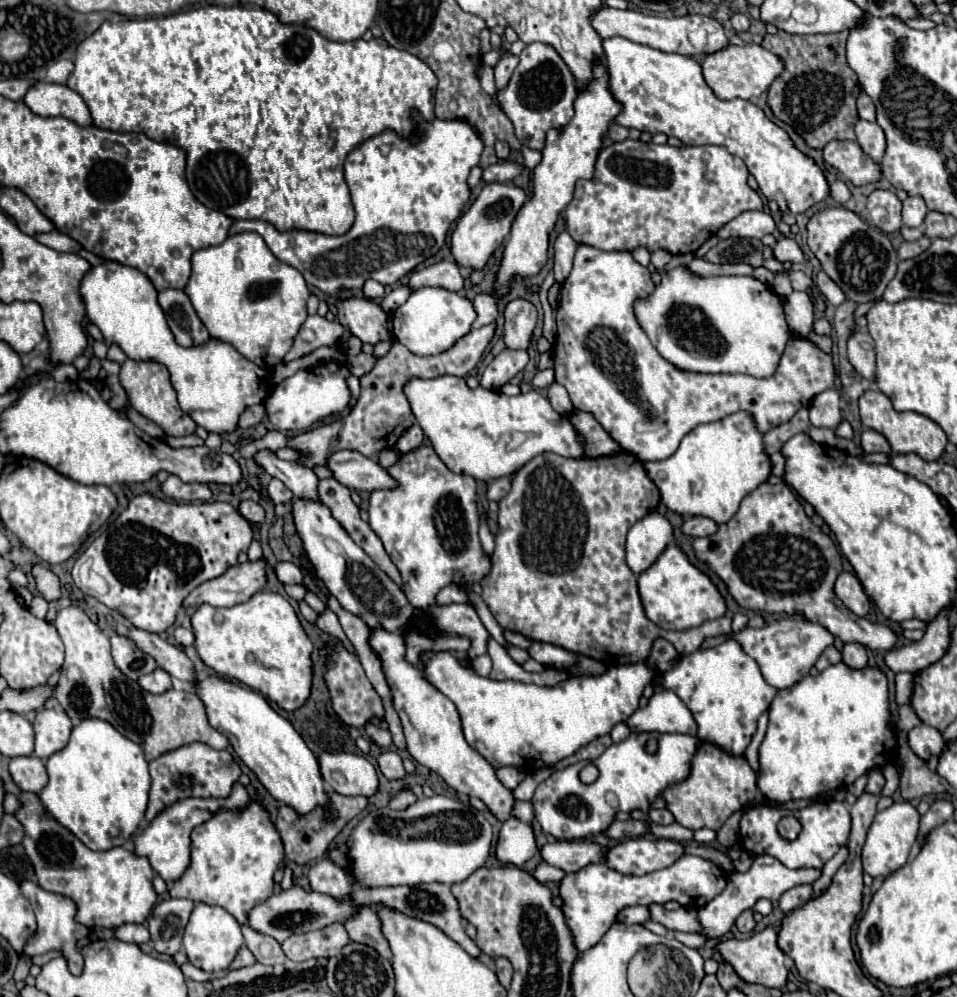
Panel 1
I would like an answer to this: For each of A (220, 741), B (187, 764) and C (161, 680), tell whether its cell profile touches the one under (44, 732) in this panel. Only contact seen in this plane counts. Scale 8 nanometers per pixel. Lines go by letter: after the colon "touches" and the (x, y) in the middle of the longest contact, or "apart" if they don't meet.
A: touches (67, 716)
B: apart
C: apart

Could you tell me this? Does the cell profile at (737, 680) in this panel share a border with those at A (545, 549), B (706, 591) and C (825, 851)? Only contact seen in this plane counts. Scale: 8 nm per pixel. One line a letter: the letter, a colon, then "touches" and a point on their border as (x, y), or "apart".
A: touches (689, 653)
B: apart
C: apart

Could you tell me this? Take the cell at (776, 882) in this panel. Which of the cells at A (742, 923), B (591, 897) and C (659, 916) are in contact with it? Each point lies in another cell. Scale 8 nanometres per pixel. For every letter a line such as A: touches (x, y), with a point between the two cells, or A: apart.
A: touches (741, 913)
B: touches (717, 895)
C: touches (699, 921)

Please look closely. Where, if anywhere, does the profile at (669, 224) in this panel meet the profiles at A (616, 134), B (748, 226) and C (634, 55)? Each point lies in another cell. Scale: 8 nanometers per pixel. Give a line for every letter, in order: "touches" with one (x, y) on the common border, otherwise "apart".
A: touches (624, 139)
B: touches (736, 217)
C: touches (727, 150)

